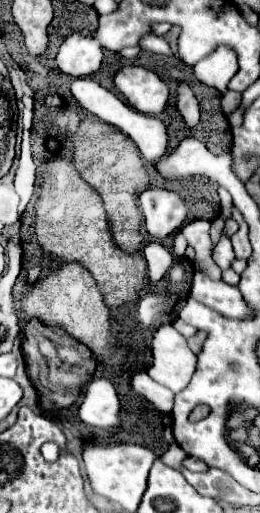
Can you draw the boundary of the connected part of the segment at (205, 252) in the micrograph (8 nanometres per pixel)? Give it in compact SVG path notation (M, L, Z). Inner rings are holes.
M195 219L187 223L181 233L185 235L187 243L195 249L195 259L203 265L203 271L215 279L221 279L221 269L211 259L211 237L209 237L211 223L205 219Z

